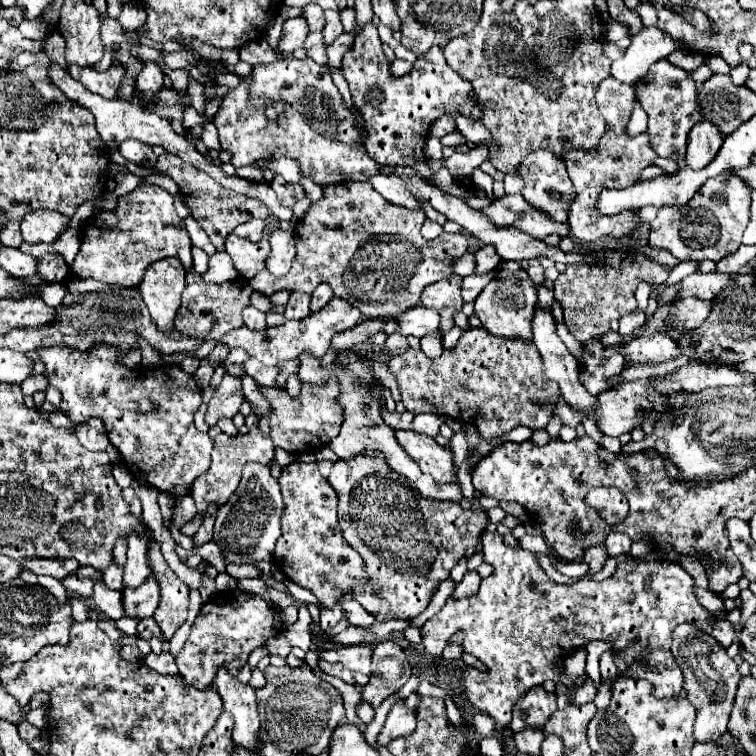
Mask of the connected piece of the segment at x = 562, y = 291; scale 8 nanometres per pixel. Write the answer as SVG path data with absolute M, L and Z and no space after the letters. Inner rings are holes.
M634 240L630 242L630 246L600 250L592 254L596 258L594 268L586 264L568 266L554 282L554 296L564 308L566 326L570 334L580 342L598 338L600 334L608 332L610 320L620 320L624 316L622 306L624 308L634 306L634 292L636 292L638 282L662 284L668 280L668 274L670 274L668 266L662 266L660 262L642 254Z

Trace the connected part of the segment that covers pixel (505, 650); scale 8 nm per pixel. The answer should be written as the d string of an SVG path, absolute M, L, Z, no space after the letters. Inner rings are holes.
M498 531L488 532L482 536L482 554L484 562L488 562L494 570L492 574L482 580L480 590L474 596L462 598L462 600L448 600L444 608L430 618L422 626L422 644L432 656L440 656L440 652L446 646L446 640L456 632L464 630L464 650L476 656L486 670L478 670L474 666L466 666L464 670L458 670L454 674L458 678L458 686L464 690L466 698L476 706L478 710L486 712L496 720L496 724L510 724L512 708L528 688L544 684L546 680L560 682L560 674L564 670L564 662L560 666L554 664L560 656L568 656L574 650L586 648L590 640L606 640L614 646L614 664L618 670L618 676L628 678L642 678L648 680L654 690L652 694L656 698L666 698L672 694L678 694L682 688L682 670L678 668L672 652L670 652L670 634L672 630L682 622L694 622L708 634L716 634L718 640L724 640L722 644L728 646L734 640L734 628L728 624L712 624L708 620L708 612L704 606L700 606L696 594L694 594L694 578L674 562L650 562L650 564L632 564L624 562L618 564L618 570L612 578L594 582L594 580L580 580L570 584L556 584L546 576L538 560L534 560L532 552L526 550L512 550L503 542L503 535Z

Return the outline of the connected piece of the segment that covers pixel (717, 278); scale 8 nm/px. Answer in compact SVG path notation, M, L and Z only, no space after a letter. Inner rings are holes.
M694 272L682 280L682 290L678 292L680 298L684 296L696 296L700 300L714 300L720 296L724 286L732 280L732 276L722 274L722 272Z

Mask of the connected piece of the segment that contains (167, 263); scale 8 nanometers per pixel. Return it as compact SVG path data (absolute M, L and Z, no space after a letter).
M164 258L148 266L144 280L138 284L138 292L146 302L150 316L160 332L174 330L174 316L180 308L180 294L186 286L186 270L180 260Z

